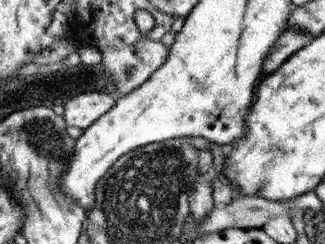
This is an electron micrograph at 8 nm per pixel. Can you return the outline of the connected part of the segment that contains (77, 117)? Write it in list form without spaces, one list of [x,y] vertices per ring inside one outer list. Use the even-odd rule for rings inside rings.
[[[80,93],[64,103],[62,119],[67,126],[86,129],[95,119],[100,118],[113,107],[116,98],[102,93]]]

